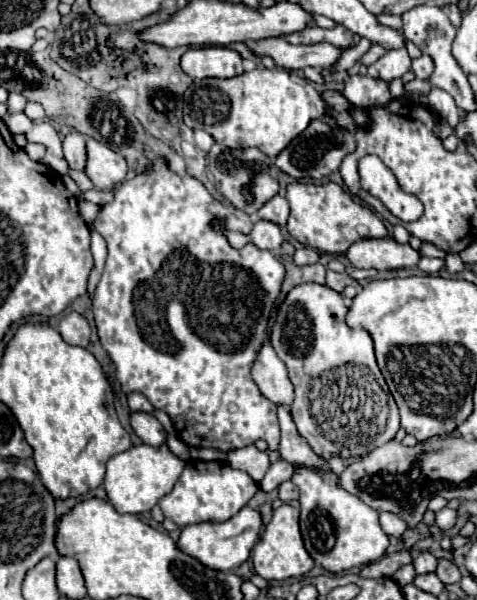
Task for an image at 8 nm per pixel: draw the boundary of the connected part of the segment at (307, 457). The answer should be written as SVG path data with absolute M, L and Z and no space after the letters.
M279 407L279 423L281 423L281 445L279 445L279 455L289 461L289 463L301 463L307 467L315 467L323 473L325 479L337 481L337 473L331 473L327 459L315 455L315 451L307 445L307 441L299 435L291 413L287 407Z

